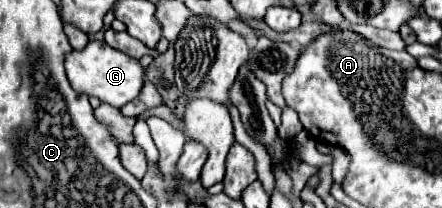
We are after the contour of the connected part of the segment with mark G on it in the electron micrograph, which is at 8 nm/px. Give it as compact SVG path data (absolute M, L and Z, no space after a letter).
M89 41L81 51L73 49L71 53L67 53L65 71L67 71L71 87L77 93L85 93L89 97L93 95L113 107L123 107L131 99L135 99L145 81L145 71L141 67L141 63L137 59L109 47L105 41Z

